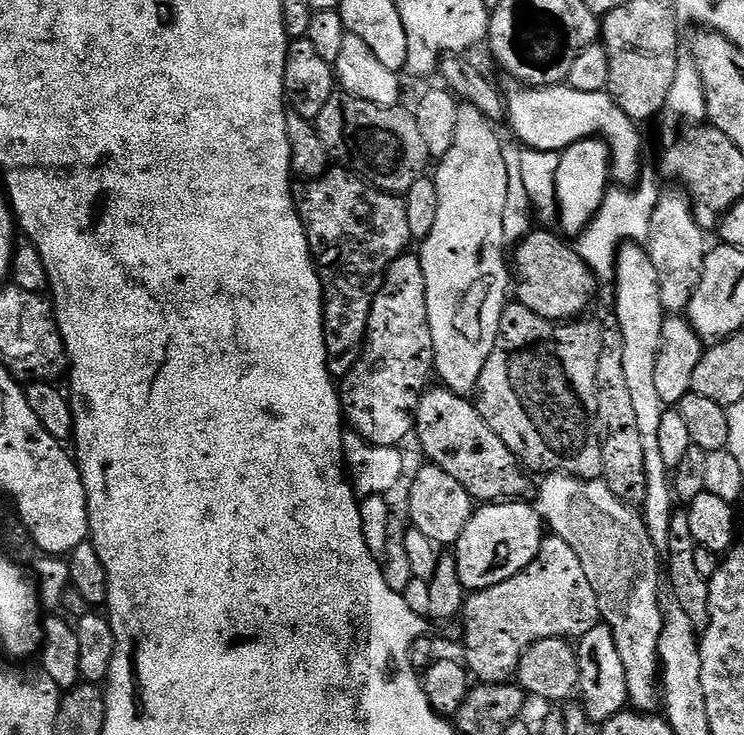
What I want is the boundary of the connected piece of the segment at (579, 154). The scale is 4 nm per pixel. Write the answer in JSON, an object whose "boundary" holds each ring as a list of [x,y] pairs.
{"boundary":[[[599,138],[579,140],[559,153],[556,162],[556,207],[559,231],[565,237],[576,238],[587,228],[610,191],[610,153]]]}

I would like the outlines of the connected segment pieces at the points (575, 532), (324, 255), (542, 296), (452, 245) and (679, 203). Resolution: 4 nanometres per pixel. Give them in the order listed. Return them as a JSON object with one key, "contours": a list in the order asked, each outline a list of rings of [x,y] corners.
{"contours":[[[[548,474],[543,477],[544,485],[540,488],[540,504],[538,503],[538,511],[547,527],[550,529],[551,535],[562,538],[562,542],[566,542],[570,546],[570,550],[574,550],[574,554],[578,554],[578,558],[582,562],[582,570],[586,570],[586,578],[590,582],[590,586],[596,595],[598,602],[598,610],[600,611],[600,619],[607,624],[608,629],[614,634],[614,642],[618,650],[618,658],[622,658],[622,666],[626,670],[626,686],[628,687],[628,704],[633,709],[649,714],[655,713],[661,707],[662,696],[658,691],[658,653],[660,651],[660,635],[664,629],[664,608],[660,604],[660,580],[662,584],[662,556],[650,537],[648,537],[648,527],[644,525],[643,519],[639,515],[636,516],[631,507],[625,504],[623,500],[619,500],[613,492],[611,492],[604,483],[603,479],[598,480],[580,480],[577,476],[562,476],[559,474]]],[[[332,166],[323,176],[317,180],[306,180],[295,185],[292,193],[292,201],[296,203],[296,212],[304,223],[304,233],[308,239],[308,248],[312,251],[312,263],[316,266],[316,273],[320,276],[320,285],[324,291],[324,345],[329,357],[344,356],[347,352],[355,353],[364,343],[364,337],[368,334],[368,319],[372,313],[372,303],[378,294],[378,290],[384,285],[384,275],[389,266],[409,251],[408,244],[413,243],[410,234],[410,225],[406,222],[406,206],[399,195],[391,192],[381,192],[372,187],[367,180],[356,175],[355,172],[344,166]]],[[[532,230],[515,245],[513,252],[516,253],[510,256],[510,268],[514,273],[514,296],[523,308],[544,320],[567,322],[587,313],[584,311],[592,304],[592,295],[596,292],[598,281],[587,262],[576,253],[575,247],[553,232]]],[[[461,103],[458,110],[458,126],[454,126],[454,142],[450,150],[446,150],[444,156],[439,157],[434,173],[436,189],[438,190],[438,222],[434,222],[434,230],[430,230],[428,237],[419,245],[418,255],[420,266],[426,282],[426,314],[428,315],[428,329],[432,339],[432,354],[434,357],[435,375],[440,375],[439,383],[450,389],[454,394],[465,398],[471,397],[476,391],[476,383],[482,374],[482,366],[486,366],[486,358],[490,358],[490,350],[494,350],[494,342],[498,334],[500,319],[504,313],[506,305],[510,300],[510,268],[506,263],[506,245],[502,236],[502,210],[505,207],[507,174],[506,163],[503,158],[502,139],[496,132],[492,121],[487,120],[472,104]]],[[[680,190],[661,191],[654,206],[654,214],[650,214],[646,251],[654,266],[654,274],[658,274],[658,294],[665,313],[687,313],[688,303],[690,298],[694,298],[694,290],[698,290],[698,282],[704,269],[704,236],[705,229],[698,226],[687,195]]]]}

